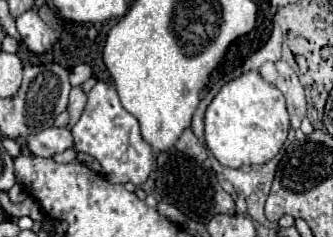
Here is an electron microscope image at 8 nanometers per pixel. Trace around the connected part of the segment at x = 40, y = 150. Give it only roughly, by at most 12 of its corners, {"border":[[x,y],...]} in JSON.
{"border":[[48,127],[24,143],[36,157],[70,149],[66,127]]}

